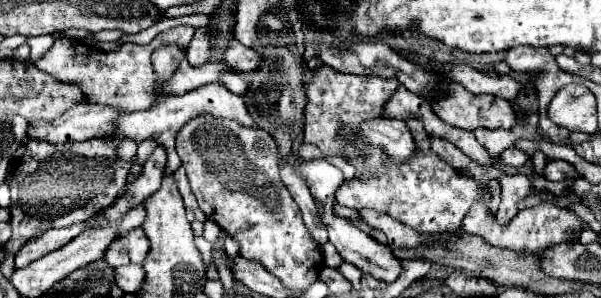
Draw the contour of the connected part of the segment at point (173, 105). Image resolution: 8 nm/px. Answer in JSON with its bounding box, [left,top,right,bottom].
[113,85,259,177]

